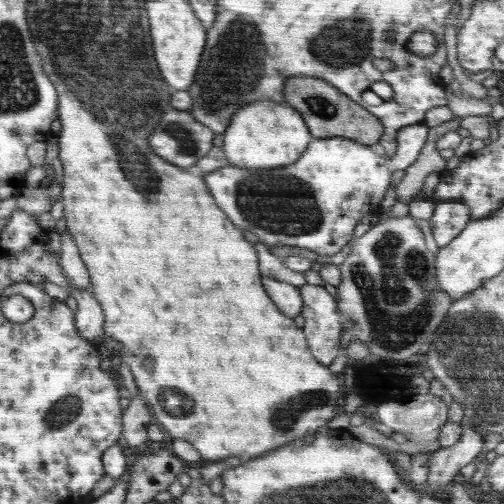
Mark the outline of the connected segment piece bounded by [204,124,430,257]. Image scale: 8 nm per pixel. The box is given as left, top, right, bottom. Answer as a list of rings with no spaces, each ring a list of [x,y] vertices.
[[[410,124],[401,128],[396,135],[396,152],[392,156],[380,155],[368,144],[340,136],[313,138],[312,148],[300,156],[300,162],[282,168],[268,168],[260,174],[228,165],[206,172],[204,180],[208,188],[212,188],[212,196],[220,200],[220,208],[224,208],[240,228],[252,232],[260,243],[269,247],[293,246],[332,257],[357,240],[356,228],[364,224],[364,216],[378,216],[385,212],[384,200],[388,200],[388,188],[392,188],[394,172],[404,170],[421,156],[428,134],[430,128],[426,124]]]

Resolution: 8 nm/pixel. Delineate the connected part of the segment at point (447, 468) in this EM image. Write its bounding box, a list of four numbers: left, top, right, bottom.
[427,424,484,494]

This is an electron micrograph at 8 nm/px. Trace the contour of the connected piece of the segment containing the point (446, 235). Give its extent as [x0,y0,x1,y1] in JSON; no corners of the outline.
[429,201,470,249]

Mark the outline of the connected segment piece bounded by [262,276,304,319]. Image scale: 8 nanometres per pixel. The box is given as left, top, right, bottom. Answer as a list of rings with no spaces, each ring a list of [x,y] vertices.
[[[262,276],[262,282],[264,282],[264,288],[272,292],[271,300],[278,306],[280,312],[292,319],[301,315],[304,308],[301,288],[268,276]]]

